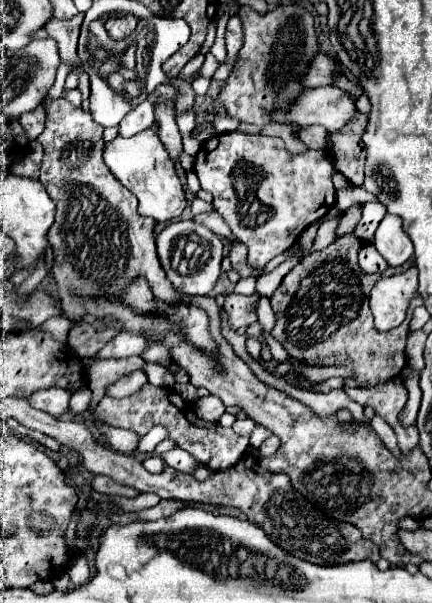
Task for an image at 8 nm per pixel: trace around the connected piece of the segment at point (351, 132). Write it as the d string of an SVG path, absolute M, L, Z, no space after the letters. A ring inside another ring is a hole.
M355 113L353 119L339 131L327 135L325 151L335 163L335 169L343 173L355 187L363 185L365 149L361 145L361 133L365 131L367 115Z

